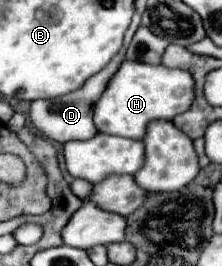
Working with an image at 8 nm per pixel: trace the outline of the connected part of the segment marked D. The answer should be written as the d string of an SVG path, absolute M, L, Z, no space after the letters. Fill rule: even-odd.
M126 37L126 43L124 43L122 51L102 71L98 71L98 75L92 75L90 79L86 79L86 83L78 91L70 91L70 95L60 95L58 99L36 99L32 103L30 119L48 139L66 143L66 141L74 141L74 139L90 139L90 137L94 137L98 133L96 127L94 127L94 121L92 121L94 105L96 105L98 97L104 93L104 89L106 89L108 81L112 79L112 75L118 71L120 63L124 61L124 53L126 53L128 41L130 39Z

